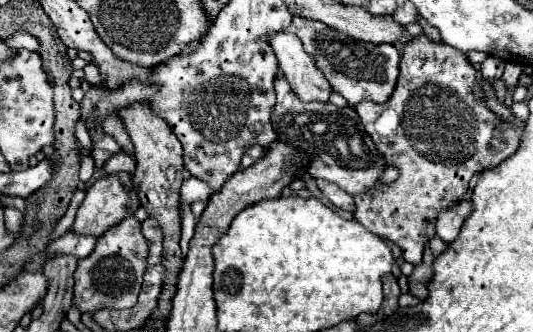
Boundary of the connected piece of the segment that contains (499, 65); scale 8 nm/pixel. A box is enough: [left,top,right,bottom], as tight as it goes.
[480,56,506,79]

